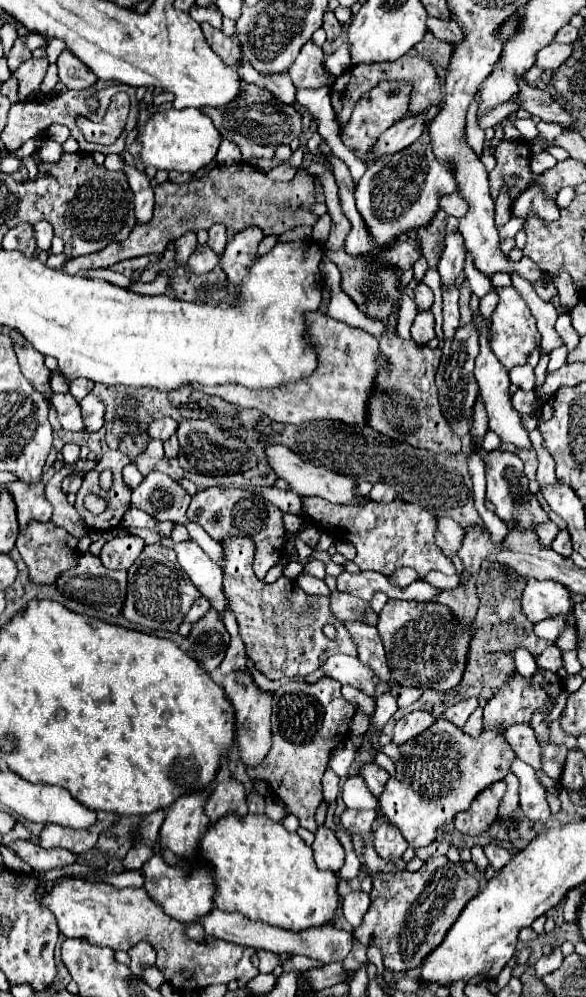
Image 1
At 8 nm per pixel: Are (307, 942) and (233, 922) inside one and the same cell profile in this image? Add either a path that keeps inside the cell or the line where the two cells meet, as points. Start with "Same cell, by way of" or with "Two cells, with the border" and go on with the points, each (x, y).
Same cell, by way of (269, 937)

